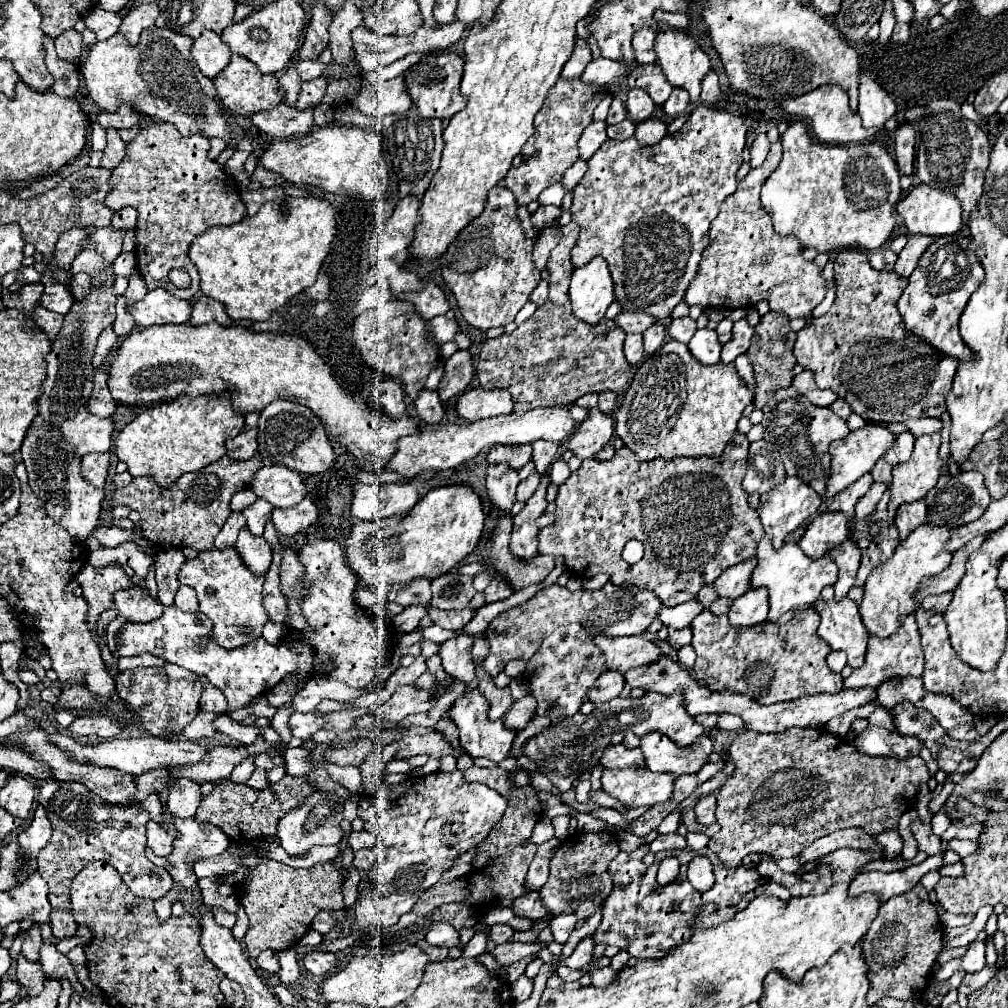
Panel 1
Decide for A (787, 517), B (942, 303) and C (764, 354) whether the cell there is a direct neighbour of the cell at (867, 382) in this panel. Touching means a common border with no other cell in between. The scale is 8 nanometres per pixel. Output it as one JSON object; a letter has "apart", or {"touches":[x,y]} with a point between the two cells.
{"A":"apart","B":{"touches":[917,334]},"C":{"touches":[793,348]}}

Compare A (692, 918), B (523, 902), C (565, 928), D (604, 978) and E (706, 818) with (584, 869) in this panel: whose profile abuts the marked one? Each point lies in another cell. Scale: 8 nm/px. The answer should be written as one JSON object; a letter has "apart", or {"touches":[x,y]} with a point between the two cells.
{"A":{"touches":[610,878]},"B":{"touches":[543,904]},"C":{"touches":[566,913]},"D":"apart","E":"apart"}

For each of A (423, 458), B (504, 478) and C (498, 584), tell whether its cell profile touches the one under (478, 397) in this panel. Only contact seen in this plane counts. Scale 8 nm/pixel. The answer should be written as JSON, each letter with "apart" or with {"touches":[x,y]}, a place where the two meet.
{"A":{"touches":[486,418]},"B":"apart","C":"apart"}

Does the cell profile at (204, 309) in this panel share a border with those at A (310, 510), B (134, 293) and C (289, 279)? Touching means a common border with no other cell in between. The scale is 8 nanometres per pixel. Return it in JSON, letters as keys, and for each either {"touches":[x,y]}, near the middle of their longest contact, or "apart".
{"A":"apart","B":"apart","C":{"touches":[219,302]}}

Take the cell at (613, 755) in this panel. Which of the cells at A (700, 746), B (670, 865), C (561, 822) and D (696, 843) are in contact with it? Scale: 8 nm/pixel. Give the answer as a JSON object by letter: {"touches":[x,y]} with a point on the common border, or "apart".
{"A":{"touches":[642,755]},"B":"apart","C":"apart","D":"apart"}

